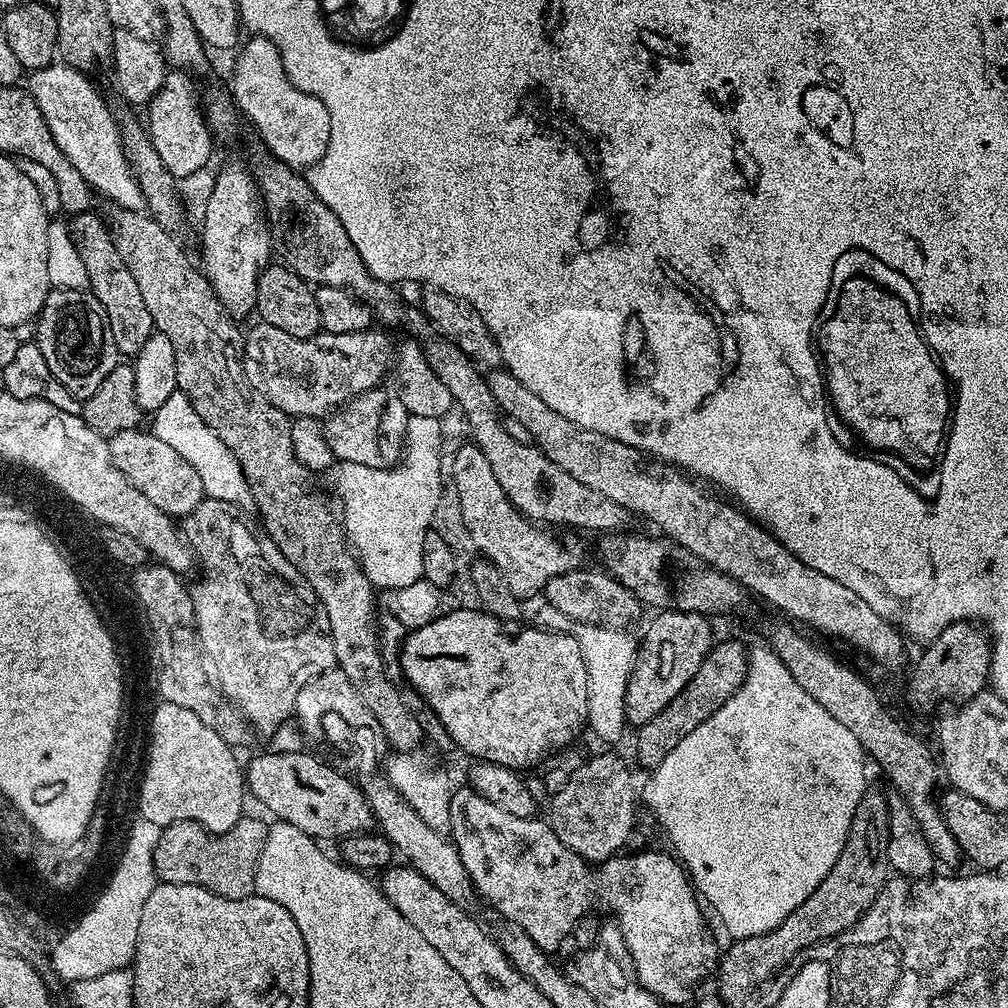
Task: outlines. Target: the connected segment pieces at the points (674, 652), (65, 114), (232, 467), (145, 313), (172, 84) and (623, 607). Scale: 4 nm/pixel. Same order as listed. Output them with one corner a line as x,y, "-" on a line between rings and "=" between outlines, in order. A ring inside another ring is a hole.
664,610
659,613
656,625
648,636
648,641
639,649
636,663
632,666
632,673
625,688
623,704
624,719
633,729
639,730
646,726
652,718
658,718
662,710
672,700
681,695
680,688
680,655
684,652
684,644
692,640
688,632
696,632
700,640
708,640
712,632
708,629
709,621
698,612
674,612
=
53,62
44,68
35,69
26,83
38,110
42,110
42,118
62,154
70,158
74,170
82,174
82,178
97,193
109,196
116,204
129,208
129,213
136,214
145,207
144,194
139,188
136,176
127,162
120,141
120,128
106,100
91,84
85,73
71,68
63,62
=
179,390
170,394
170,398
166,398
166,402
162,402
162,406
155,409
154,416
156,421
150,424
151,431
155,432
158,438
162,438
166,446
178,450
178,454
186,458
186,462
190,462
194,470
198,470
198,478
202,478
207,499
235,505
236,500
243,498
244,490
246,494
246,477
240,468
238,458
226,446
226,442
218,438
215,430
204,423
187,394
=
84,220
72,236
71,247
82,260
88,275
88,288
98,298
114,334
117,353
121,357
134,358
146,346
154,331
153,314
147,309
148,303
142,302
138,282
128,269
129,261
119,254
113,240
113,233
100,220
=
172,70
165,75
160,92
146,105
148,112
147,139
152,140
154,150
162,160
166,170
177,178
192,176
200,172
208,164
212,156
214,137
204,119
202,107
202,92
196,89
191,75
183,70
=
581,566
550,578
543,588
542,596
548,599
547,607
558,610
568,617
569,621
581,620
584,626
623,629
628,626
624,624
630,623
639,612
642,612
641,603
626,586
620,584
608,572
591,572
588,566

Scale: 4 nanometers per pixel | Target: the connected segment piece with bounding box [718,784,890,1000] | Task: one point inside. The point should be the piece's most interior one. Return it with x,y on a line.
859,873

